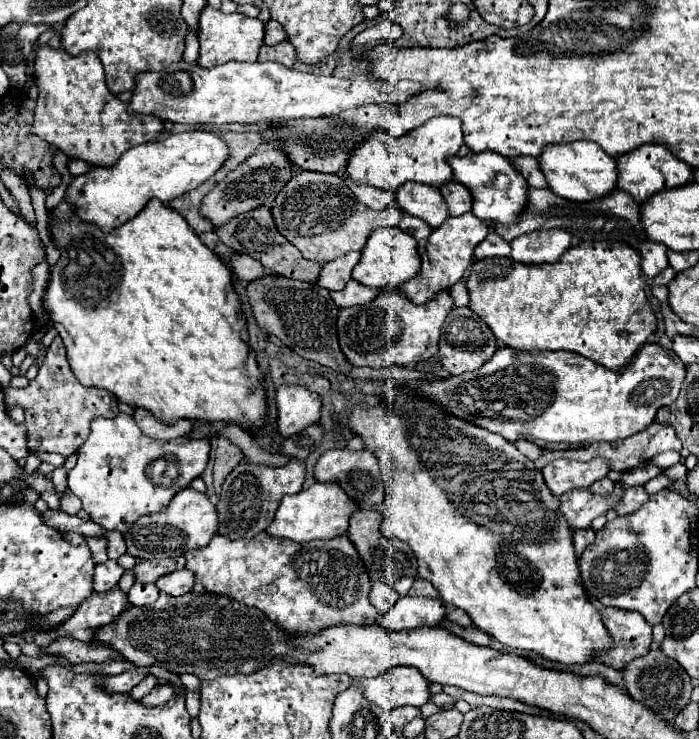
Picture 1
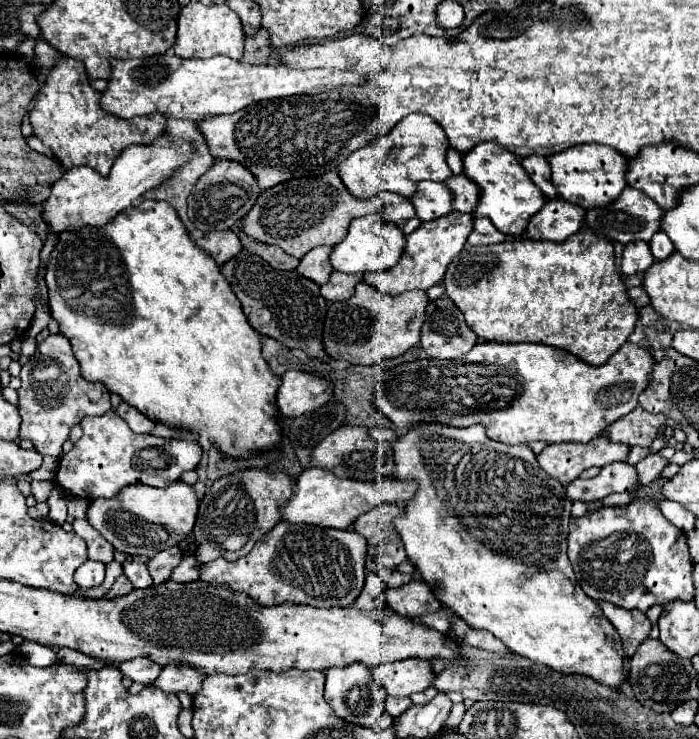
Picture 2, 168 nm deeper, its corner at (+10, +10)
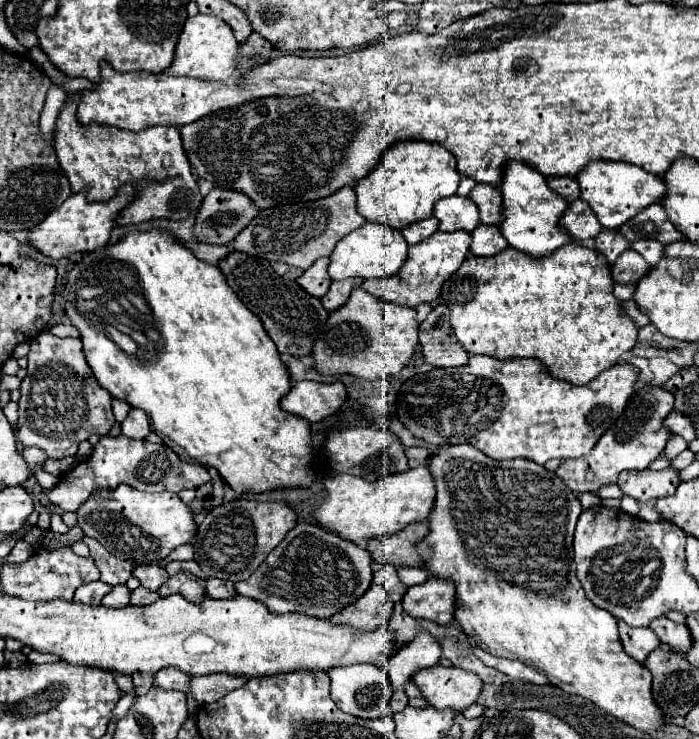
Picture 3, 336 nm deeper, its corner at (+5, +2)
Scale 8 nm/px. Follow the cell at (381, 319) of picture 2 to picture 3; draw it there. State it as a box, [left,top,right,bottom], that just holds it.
[314,287,418,379]

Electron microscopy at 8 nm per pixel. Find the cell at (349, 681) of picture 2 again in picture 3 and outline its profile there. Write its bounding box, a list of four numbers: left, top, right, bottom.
[328,665,392,719]

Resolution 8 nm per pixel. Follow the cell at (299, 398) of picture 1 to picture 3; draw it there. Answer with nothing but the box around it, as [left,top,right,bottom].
[280,381,346,421]

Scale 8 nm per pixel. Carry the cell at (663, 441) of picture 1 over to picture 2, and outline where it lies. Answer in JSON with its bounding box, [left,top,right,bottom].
[605,407,667,447]

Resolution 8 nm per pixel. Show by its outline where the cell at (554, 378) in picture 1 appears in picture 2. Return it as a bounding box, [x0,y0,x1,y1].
[377,343,655,445]

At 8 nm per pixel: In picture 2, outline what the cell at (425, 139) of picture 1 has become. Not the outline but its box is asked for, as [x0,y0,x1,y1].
[339,113,453,199]

